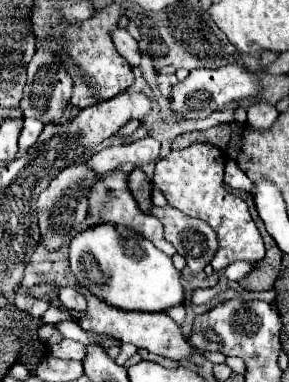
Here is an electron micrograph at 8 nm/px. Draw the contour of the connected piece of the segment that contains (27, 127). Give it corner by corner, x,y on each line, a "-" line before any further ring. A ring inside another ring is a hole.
26,118
26,120
24,120
22,134
20,134
18,148
20,148
20,150
26,150
26,148
30,148
30,146
36,142
38,134
42,132
42,128
44,128
44,124
42,124
42,122
38,122
38,120
34,120
34,118

